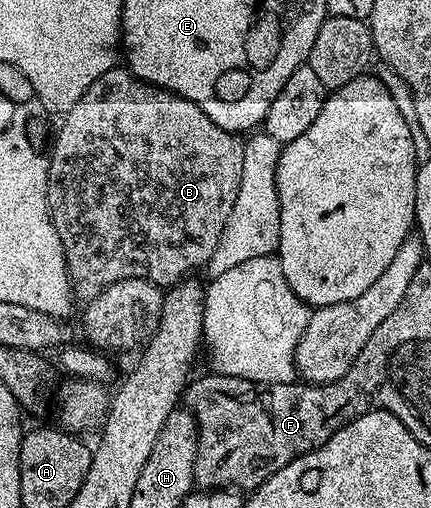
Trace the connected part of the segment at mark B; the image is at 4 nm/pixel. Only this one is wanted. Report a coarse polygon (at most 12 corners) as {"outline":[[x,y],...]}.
{"outline":[[102,73],[59,123],[72,294],[207,268],[244,139]]}

